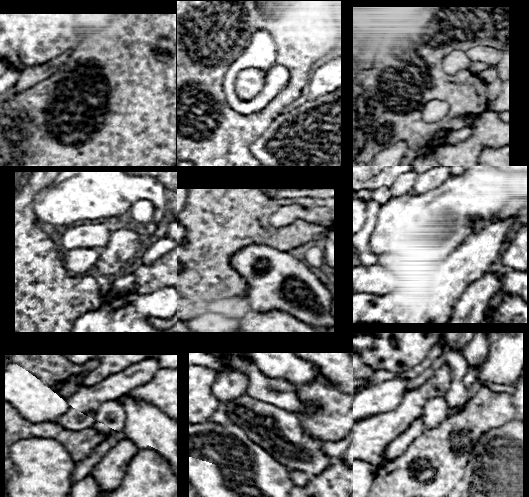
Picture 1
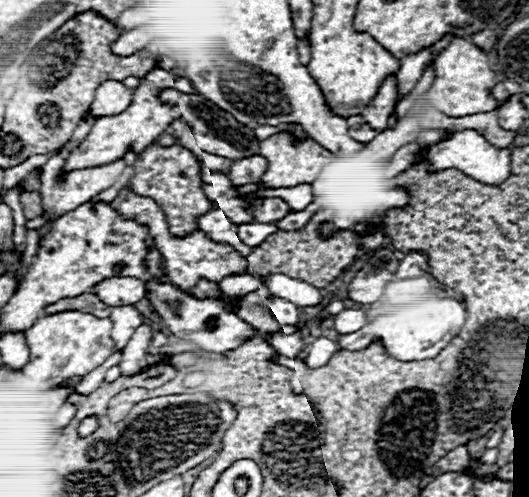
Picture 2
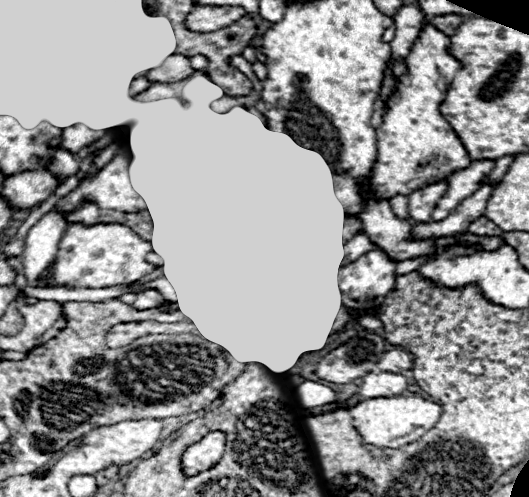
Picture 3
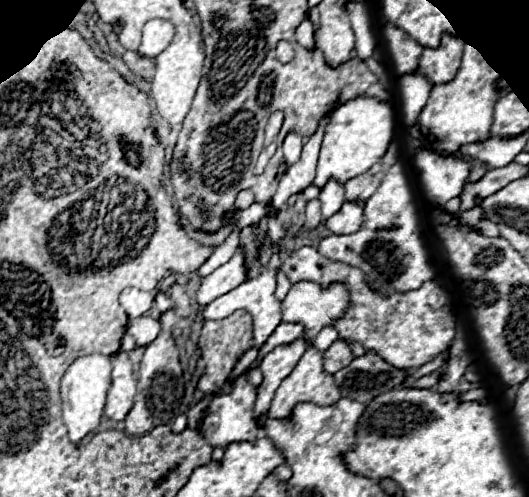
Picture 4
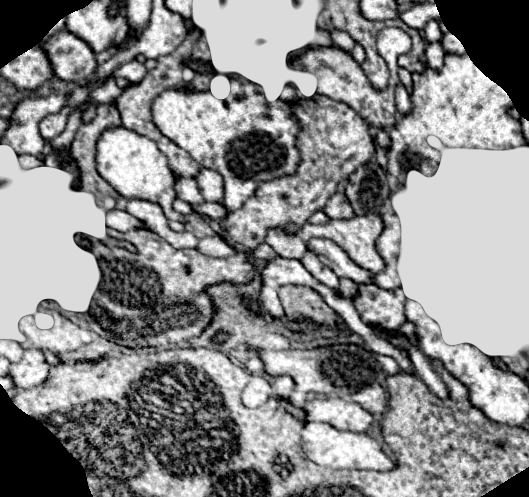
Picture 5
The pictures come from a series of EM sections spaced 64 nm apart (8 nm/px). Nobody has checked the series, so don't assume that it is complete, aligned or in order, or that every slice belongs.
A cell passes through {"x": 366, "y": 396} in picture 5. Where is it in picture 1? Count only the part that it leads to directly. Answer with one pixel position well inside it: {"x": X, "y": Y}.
{"x": 79, "y": 259}

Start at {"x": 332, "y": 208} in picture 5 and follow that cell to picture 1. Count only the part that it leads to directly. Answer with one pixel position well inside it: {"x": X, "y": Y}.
{"x": 229, "y": 384}

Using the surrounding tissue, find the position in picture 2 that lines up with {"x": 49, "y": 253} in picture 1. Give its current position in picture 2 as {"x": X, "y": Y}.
{"x": 445, "y": 269}

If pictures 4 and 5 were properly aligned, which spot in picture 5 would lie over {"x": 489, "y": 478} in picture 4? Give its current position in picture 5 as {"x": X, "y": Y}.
{"x": 487, "y": 89}

